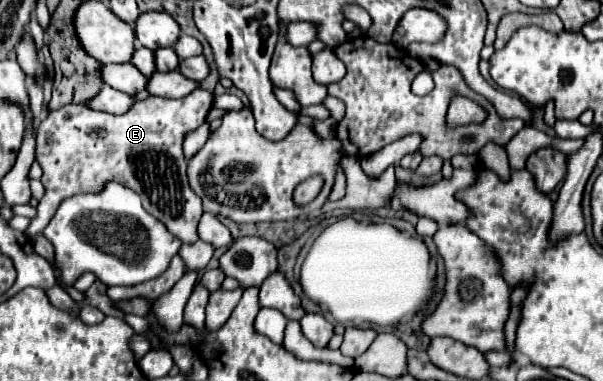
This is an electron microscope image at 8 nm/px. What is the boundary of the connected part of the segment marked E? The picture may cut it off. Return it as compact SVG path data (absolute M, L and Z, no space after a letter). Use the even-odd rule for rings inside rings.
M197 89L181 99L165 99L165 97L149 97L145 101L137 101L129 113L125 115L111 115L93 111L85 105L65 105L57 111L51 111L45 121L41 121L37 131L37 161L43 169L41 183L45 185L45 195L37 205L37 217L31 219L31 225L27 229L29 239L35 239L43 231L43 227L49 223L49 219L55 215L61 201L67 197L85 193L85 191L103 191L105 183L117 181L129 189L133 189L141 201L147 213L151 213L155 219L167 225L169 231L173 231L175 237L179 237L183 243L195 243L197 237L197 223L203 215L201 199L191 191L187 181L187 161L183 157L183 139L189 131L195 131L201 127L207 119L207 113L213 107L215 95L207 89Z

